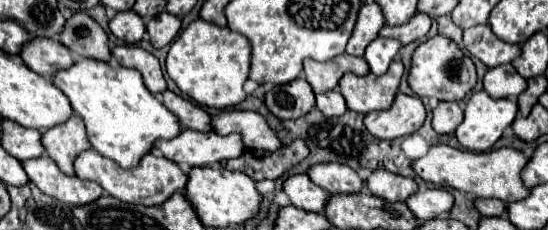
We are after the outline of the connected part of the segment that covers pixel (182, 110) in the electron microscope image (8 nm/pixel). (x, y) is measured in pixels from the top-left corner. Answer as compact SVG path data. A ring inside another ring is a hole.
M166 90L162 94L162 104L180 118L182 128L192 128L198 132L212 132L214 130L210 124L210 114L204 108L200 108L198 104L194 104L170 90Z

